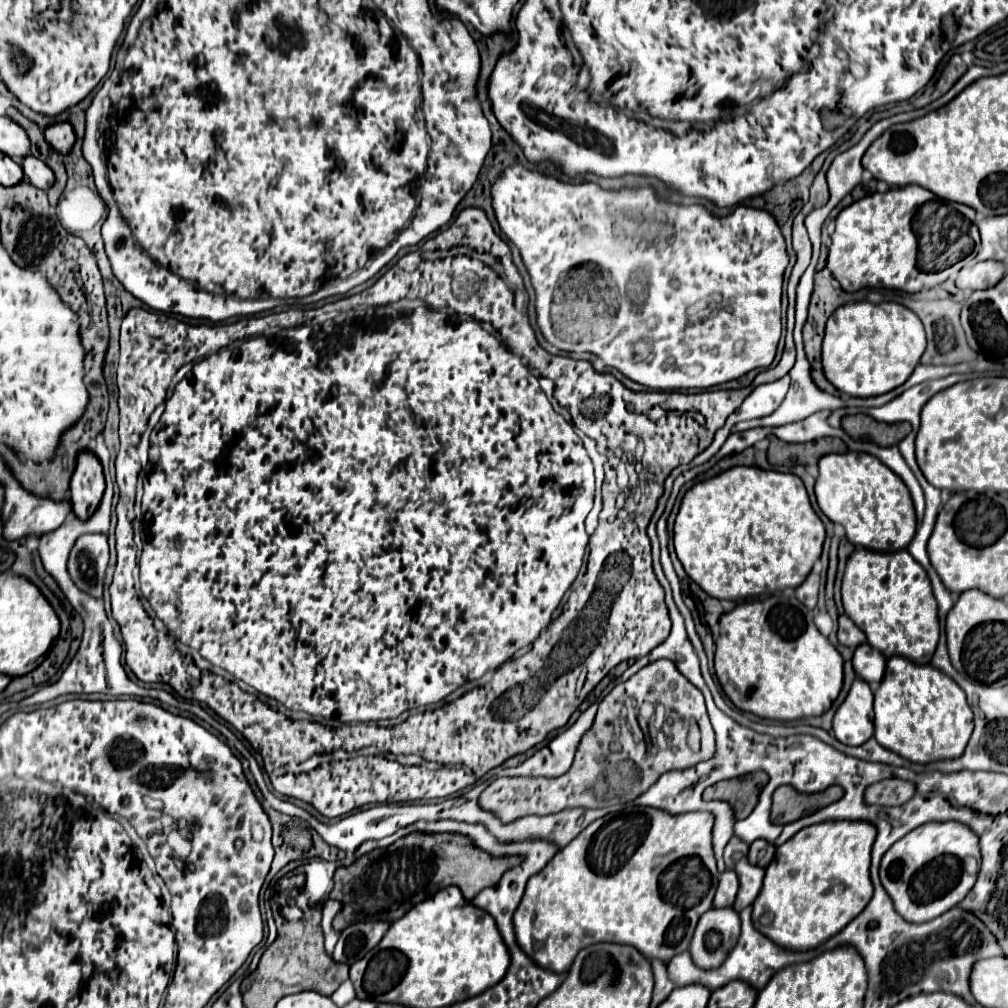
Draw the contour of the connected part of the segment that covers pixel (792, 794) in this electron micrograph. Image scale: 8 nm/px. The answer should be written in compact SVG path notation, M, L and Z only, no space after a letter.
M781 786L773 794L773 806L771 806L771 820L775 824L789 824L795 822L819 808L825 808L827 804L839 800L843 796L841 786L829 786L823 792L815 794L803 794L795 790L793 786Z

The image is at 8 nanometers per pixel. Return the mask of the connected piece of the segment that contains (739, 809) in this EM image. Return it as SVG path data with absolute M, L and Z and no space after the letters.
M745 774L741 778L731 778L709 786L703 792L703 800L725 800L735 808L737 820L747 818L759 802L763 780L759 774Z

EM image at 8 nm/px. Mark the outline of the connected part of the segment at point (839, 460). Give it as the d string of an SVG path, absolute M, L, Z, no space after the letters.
M867 452L821 456L815 496L821 512L831 522L843 524L847 540L855 546L877 552L897 552L907 548L915 534L917 520L907 486L891 468Z

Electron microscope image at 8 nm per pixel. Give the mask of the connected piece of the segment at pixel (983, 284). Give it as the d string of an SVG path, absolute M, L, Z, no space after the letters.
M975 262L971 266L965 266L961 268L959 276L957 276L957 288L965 290L965 288L971 288L971 290L983 290L983 288L991 288L995 286L1003 274L1005 274L1005 266L1001 262Z

